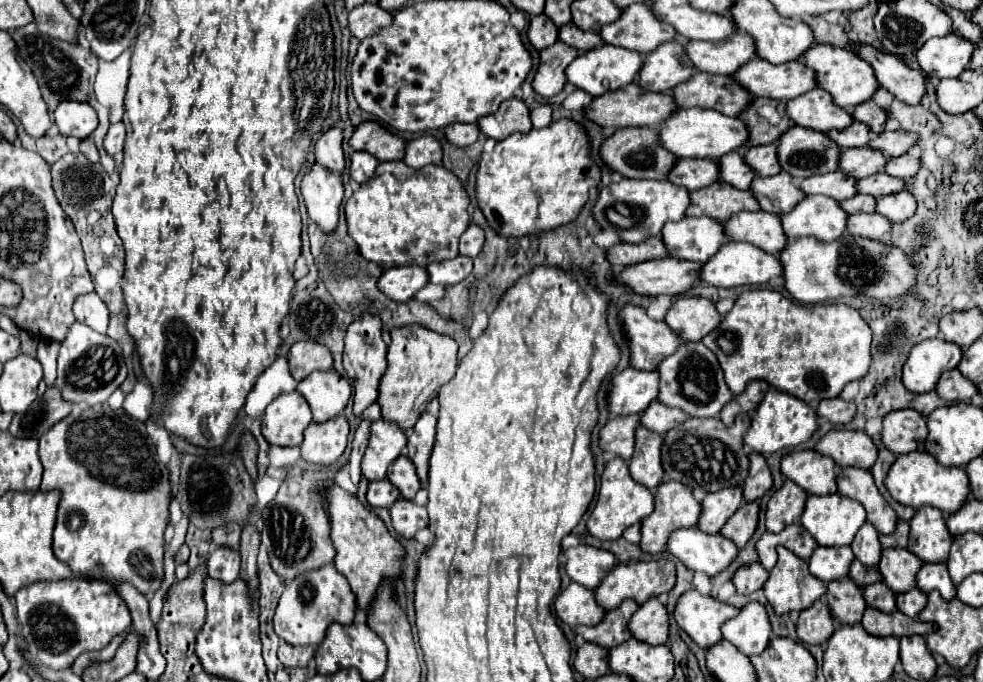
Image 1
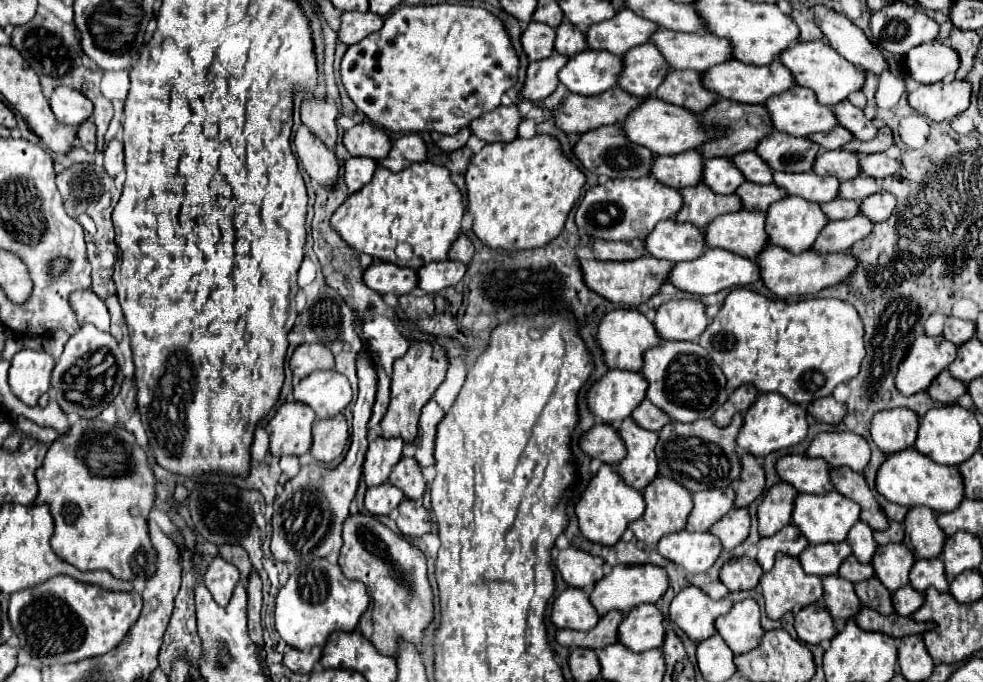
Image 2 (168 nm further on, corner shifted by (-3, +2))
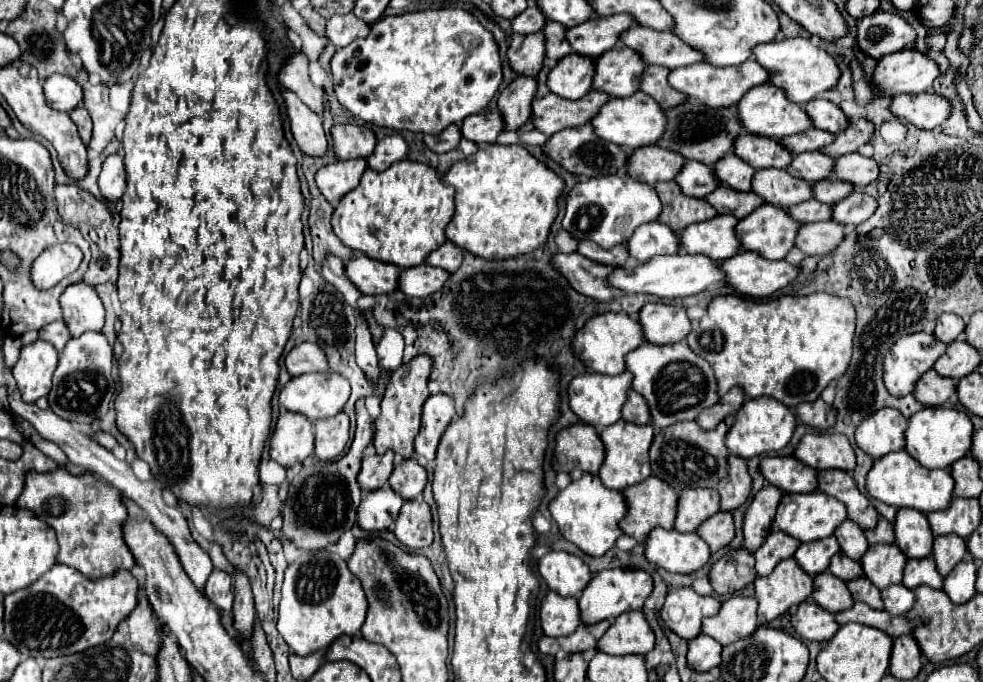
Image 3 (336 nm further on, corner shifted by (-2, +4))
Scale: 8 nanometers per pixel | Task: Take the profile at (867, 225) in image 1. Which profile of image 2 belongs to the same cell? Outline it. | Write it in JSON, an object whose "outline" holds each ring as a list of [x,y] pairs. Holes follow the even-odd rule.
{"outline":[[[855,215],[855,219],[841,219],[827,223],[825,231],[815,241],[815,251],[845,251],[853,243],[861,241],[873,231],[873,223],[865,215]]]}

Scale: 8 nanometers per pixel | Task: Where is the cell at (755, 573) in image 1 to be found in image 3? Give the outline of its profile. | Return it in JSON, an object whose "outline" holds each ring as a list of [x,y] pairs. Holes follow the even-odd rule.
{"outline":[[[746,549],[728,551],[710,567],[708,579],[716,595],[740,591],[746,583],[752,583],[756,579],[752,553],[748,553]]]}

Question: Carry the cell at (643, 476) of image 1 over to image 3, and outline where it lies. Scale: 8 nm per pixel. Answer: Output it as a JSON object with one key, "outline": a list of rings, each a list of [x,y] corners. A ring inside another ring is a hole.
{"outline":[[[616,421],[614,425],[602,429],[600,439],[604,443],[604,463],[600,467],[600,481],[604,487],[608,489],[616,489],[622,491],[628,485],[636,485],[640,481],[644,481],[646,477],[650,477],[650,461],[648,461],[648,449],[654,437],[654,429],[652,425],[634,425],[634,423],[626,423],[626,421]]]}

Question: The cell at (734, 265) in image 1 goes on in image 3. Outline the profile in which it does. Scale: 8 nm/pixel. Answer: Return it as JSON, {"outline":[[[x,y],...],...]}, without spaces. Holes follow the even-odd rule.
{"outline":[[[676,253],[676,255],[652,257],[650,261],[636,267],[618,267],[606,277],[606,281],[610,287],[620,289],[624,293],[646,293],[662,299],[676,299],[676,297],[696,295],[704,291],[708,285],[720,283],[722,277],[718,277],[718,263],[710,261],[708,257]]]}

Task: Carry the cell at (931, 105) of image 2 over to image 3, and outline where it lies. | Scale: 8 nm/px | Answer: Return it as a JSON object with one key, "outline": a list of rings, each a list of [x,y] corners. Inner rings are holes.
{"outline":[[[928,91],[918,95],[898,95],[892,99],[888,111],[918,129],[930,131],[948,119],[950,103],[944,97]]]}

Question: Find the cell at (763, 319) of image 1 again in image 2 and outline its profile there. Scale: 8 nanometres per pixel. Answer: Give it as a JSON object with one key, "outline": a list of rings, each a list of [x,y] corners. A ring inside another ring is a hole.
{"outline":[[[733,289],[719,315],[703,331],[699,345],[705,347],[727,377],[727,391],[733,393],[743,383],[753,383],[761,393],[781,393],[793,403],[807,407],[813,399],[827,397],[839,383],[851,381],[865,357],[863,323],[853,305],[839,299],[807,299],[787,303],[783,299],[771,299],[749,289]]]}

